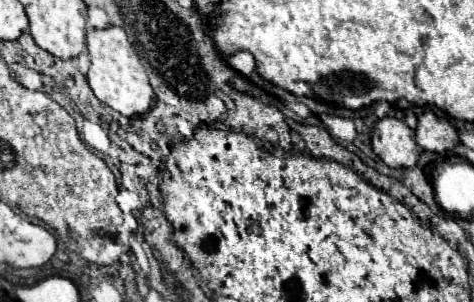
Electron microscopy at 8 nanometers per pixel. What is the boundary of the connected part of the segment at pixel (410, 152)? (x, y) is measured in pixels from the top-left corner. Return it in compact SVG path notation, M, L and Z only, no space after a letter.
M383 117L375 123L371 147L385 165L395 169L415 167L421 153L415 143L415 131L395 117Z

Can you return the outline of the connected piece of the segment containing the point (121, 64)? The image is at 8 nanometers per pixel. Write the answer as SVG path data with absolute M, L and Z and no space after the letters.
M121 27L107 29L89 29L87 31L87 51L91 57L91 67L87 71L87 81L99 101L119 111L125 117L143 115L151 109L155 93L147 79L145 67L127 39L127 33Z

